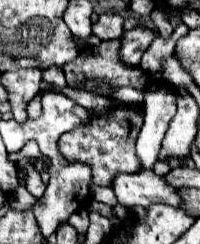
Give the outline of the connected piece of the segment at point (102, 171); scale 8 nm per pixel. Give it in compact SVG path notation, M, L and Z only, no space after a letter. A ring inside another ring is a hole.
M119 105L107 113L89 111L91 121L83 123L67 133L63 133L57 141L59 153L67 163L85 163L91 167L93 183L101 187L111 187L113 179L119 173L137 173L141 163L135 153L135 139L143 125L143 109L137 105Z

